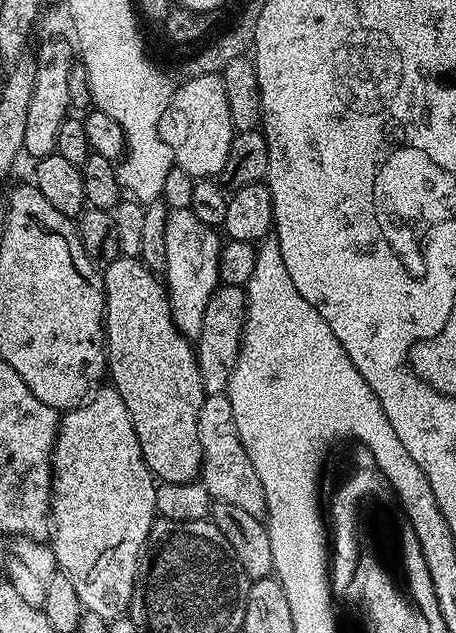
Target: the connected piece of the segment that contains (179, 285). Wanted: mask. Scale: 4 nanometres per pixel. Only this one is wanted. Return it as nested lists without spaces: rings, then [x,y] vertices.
[[[173,210],[167,220],[167,268],[163,275],[169,291],[169,304],[173,308],[173,322],[182,334],[190,340],[196,340],[203,328],[203,312],[211,300],[213,291],[219,285],[217,265],[219,264],[219,252],[222,239],[217,239],[218,231],[214,227],[203,224],[199,216],[195,216],[192,210]]]

